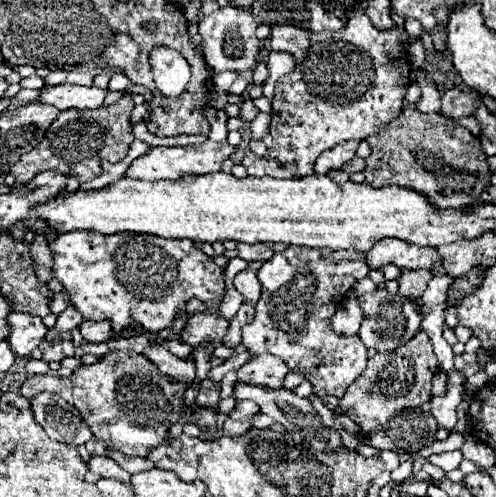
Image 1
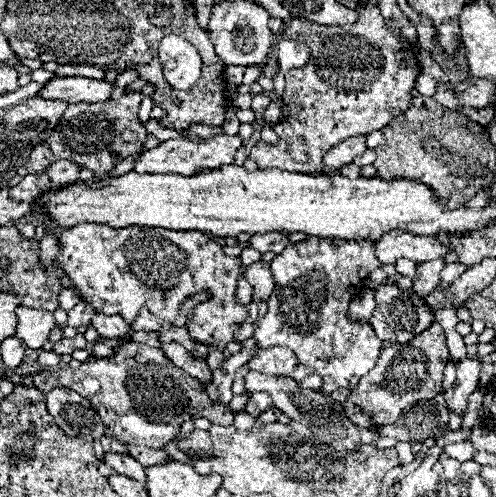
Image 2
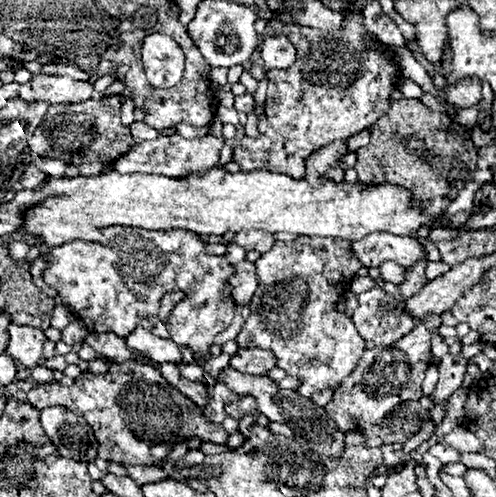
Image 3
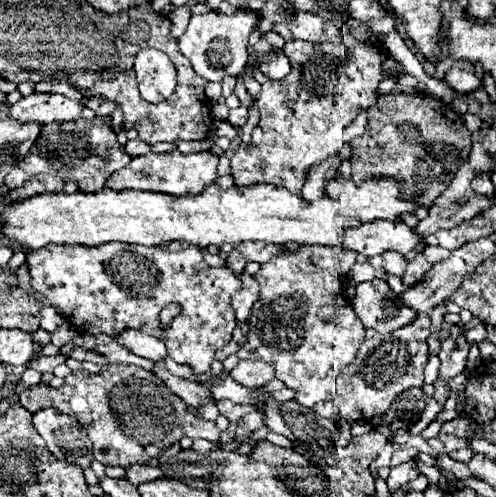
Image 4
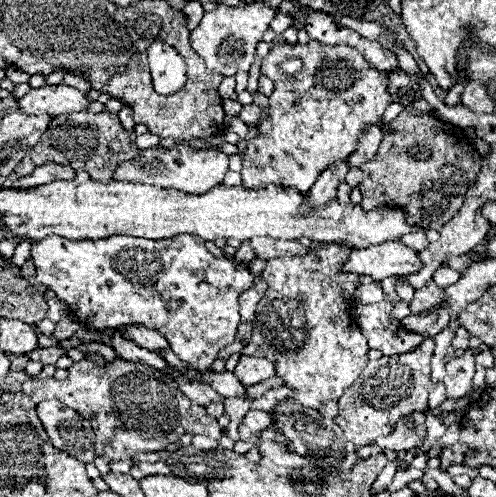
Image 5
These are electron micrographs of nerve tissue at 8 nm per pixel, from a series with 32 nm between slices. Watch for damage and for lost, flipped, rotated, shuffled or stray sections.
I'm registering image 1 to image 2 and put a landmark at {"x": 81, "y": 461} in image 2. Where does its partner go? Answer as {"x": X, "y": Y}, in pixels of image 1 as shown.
{"x": 68, "y": 469}

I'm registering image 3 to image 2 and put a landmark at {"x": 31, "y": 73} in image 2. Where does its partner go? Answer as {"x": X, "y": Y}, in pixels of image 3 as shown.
{"x": 14, "y": 71}

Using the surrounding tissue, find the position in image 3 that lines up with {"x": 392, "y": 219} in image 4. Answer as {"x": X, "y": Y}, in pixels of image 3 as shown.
{"x": 394, "y": 232}

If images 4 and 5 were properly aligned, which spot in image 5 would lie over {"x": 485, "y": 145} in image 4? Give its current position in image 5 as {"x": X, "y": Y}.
{"x": 495, "y": 169}

